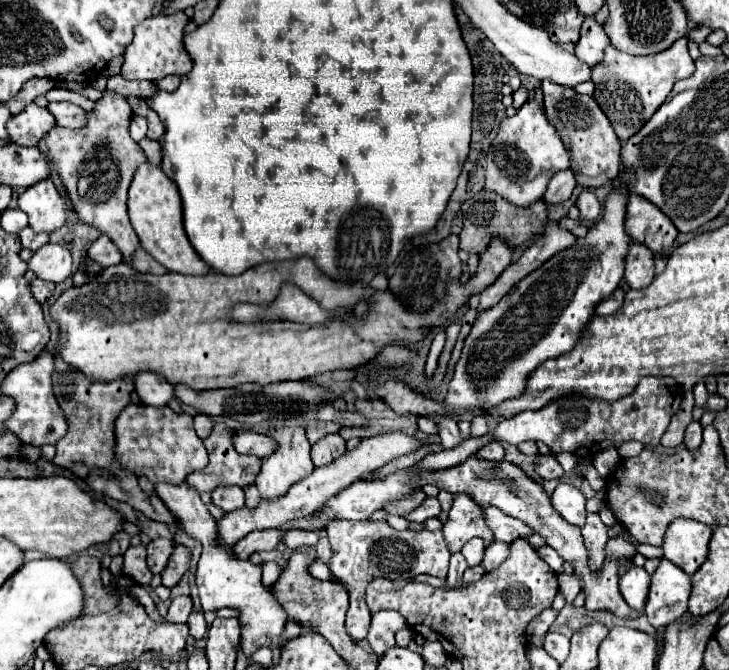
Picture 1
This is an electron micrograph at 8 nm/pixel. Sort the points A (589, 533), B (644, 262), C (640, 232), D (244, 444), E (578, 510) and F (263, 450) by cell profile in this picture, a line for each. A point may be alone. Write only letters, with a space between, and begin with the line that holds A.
A
B
C
D F
E

